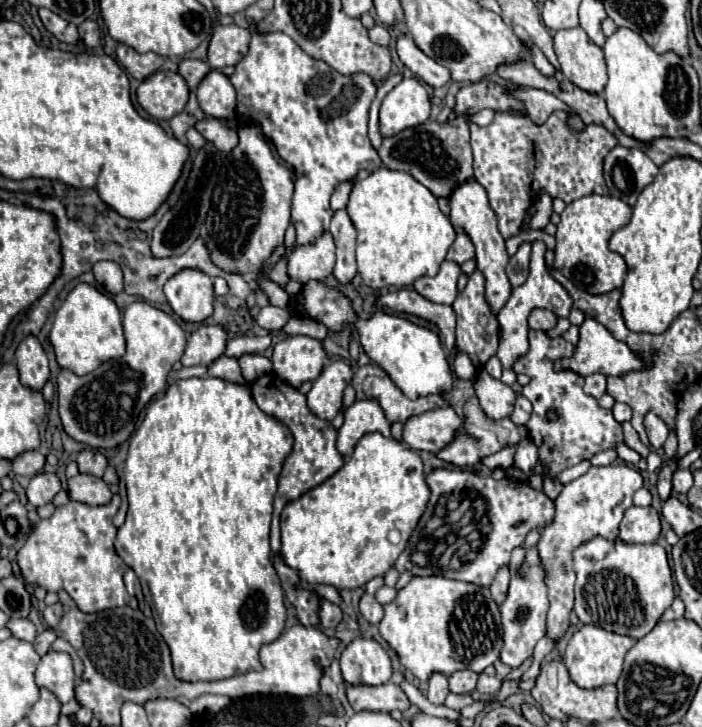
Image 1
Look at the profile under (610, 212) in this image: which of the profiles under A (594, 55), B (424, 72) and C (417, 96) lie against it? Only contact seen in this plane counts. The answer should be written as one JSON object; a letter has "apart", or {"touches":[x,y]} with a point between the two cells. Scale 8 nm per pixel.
{"A":"apart","B":"apart","C":"apart"}

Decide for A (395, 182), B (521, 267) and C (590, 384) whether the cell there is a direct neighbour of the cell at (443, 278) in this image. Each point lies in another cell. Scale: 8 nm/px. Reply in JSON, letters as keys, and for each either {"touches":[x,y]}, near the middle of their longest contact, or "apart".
{"A":{"touches":[429,275]},"B":"apart","C":"apart"}

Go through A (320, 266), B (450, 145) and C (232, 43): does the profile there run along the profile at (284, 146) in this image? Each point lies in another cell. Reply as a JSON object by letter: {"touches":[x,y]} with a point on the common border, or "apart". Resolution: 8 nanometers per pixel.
{"A":{"touches":[314,239]},"B":{"touches":[380,157]},"C":{"touches":[246,53]}}

